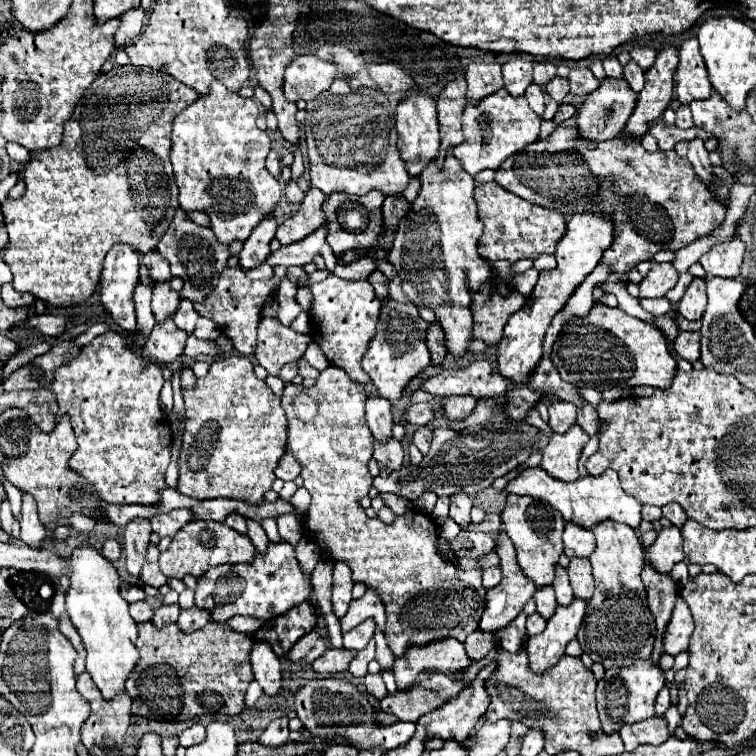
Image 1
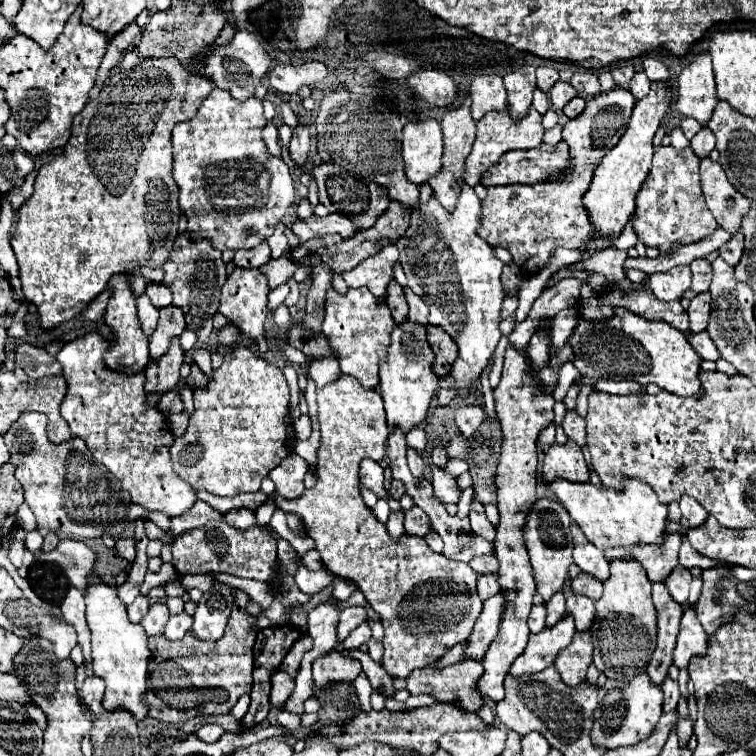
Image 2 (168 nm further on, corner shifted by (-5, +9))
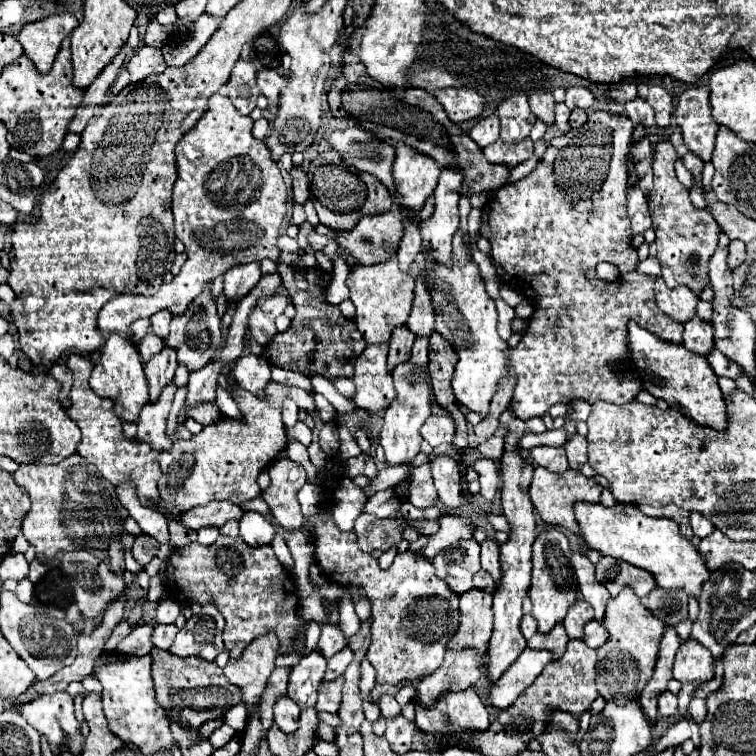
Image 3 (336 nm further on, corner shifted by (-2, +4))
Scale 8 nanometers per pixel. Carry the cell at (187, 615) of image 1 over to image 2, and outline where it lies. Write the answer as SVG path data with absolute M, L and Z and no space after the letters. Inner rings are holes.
M182 611L182 613L178 613L178 615L172 615L170 621L168 621L168 625L166 625L164 635L166 635L168 639L182 639L184 633L192 627L192 621L194 621L194 617L188 615L186 611Z

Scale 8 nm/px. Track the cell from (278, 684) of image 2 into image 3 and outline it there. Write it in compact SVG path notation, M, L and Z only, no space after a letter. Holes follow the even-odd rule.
M283 696L277 700L275 704L275 724L285 732L285 734L293 734L299 728L299 706L293 704L291 698Z

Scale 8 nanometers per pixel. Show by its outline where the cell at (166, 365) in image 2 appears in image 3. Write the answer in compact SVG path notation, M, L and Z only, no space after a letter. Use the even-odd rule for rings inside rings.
M169 384L161 392L161 398L157 406L145 404L139 416L139 432L137 440L147 442L153 450L169 450L173 446L171 436L167 436L167 418L173 406L173 396L175 396L175 386Z

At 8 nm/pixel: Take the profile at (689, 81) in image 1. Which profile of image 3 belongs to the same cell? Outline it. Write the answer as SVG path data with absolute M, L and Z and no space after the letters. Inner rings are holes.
M691 86L681 94L675 122L681 128L683 142L691 154L701 158L703 162L711 162L715 136L719 126L713 122L709 114L709 86Z

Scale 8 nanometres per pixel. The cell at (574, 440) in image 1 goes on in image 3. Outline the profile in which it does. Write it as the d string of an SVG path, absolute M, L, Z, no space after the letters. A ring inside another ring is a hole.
M539 466L535 468L533 480L531 480L531 486L529 486L531 502L537 508L541 520L545 524L551 524L551 526L561 526L561 528L565 528L565 530L569 530L577 536L581 536L581 530L579 530L577 520L575 520L573 506L577 502L601 504L601 492L603 492L603 486L599 486L595 478L587 478L583 474L573 474L571 470L567 470L565 474L549 474L549 470L541 470Z

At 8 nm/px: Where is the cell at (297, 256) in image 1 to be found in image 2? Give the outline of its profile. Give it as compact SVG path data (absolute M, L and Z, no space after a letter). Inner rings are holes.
M288 249L282 257L268 261L260 271L268 277L268 285L270 285L270 289L274 289L274 287L286 283L286 279L288 279L290 275L294 275L296 267L298 267L298 263L292 261L292 257L290 257L290 249Z

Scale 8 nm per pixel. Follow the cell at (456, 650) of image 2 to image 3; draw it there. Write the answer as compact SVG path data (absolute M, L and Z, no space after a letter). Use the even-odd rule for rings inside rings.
M401 682L397 686L391 686L391 684L375 684L373 690L371 690L371 694L369 694L369 700L375 702L375 704L379 704L379 698L381 698L383 694L397 694L397 690L407 684L412 684L412 682Z

